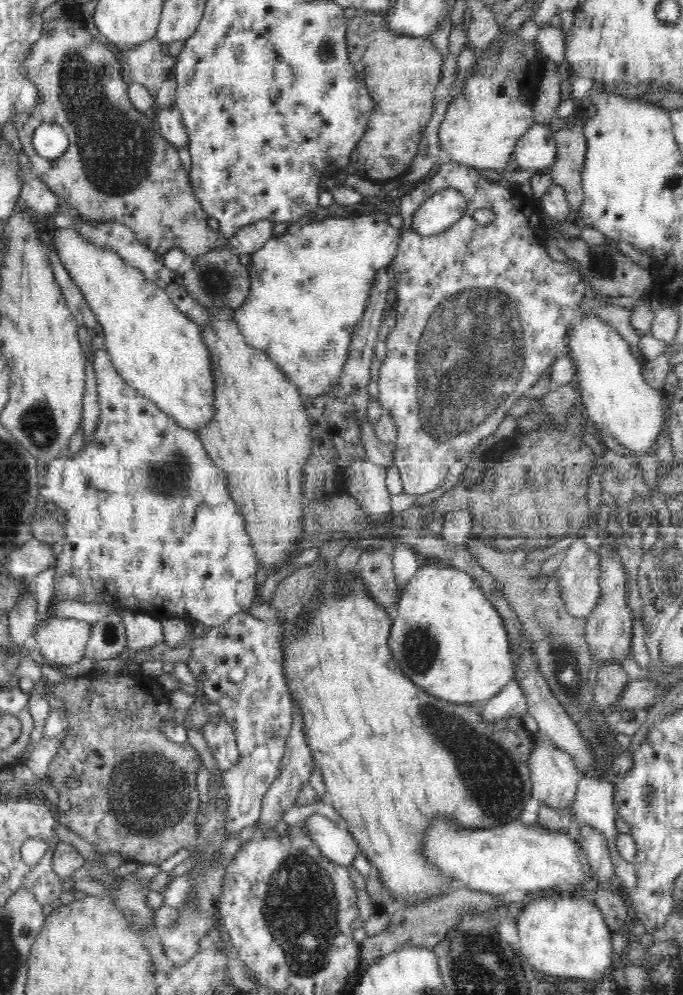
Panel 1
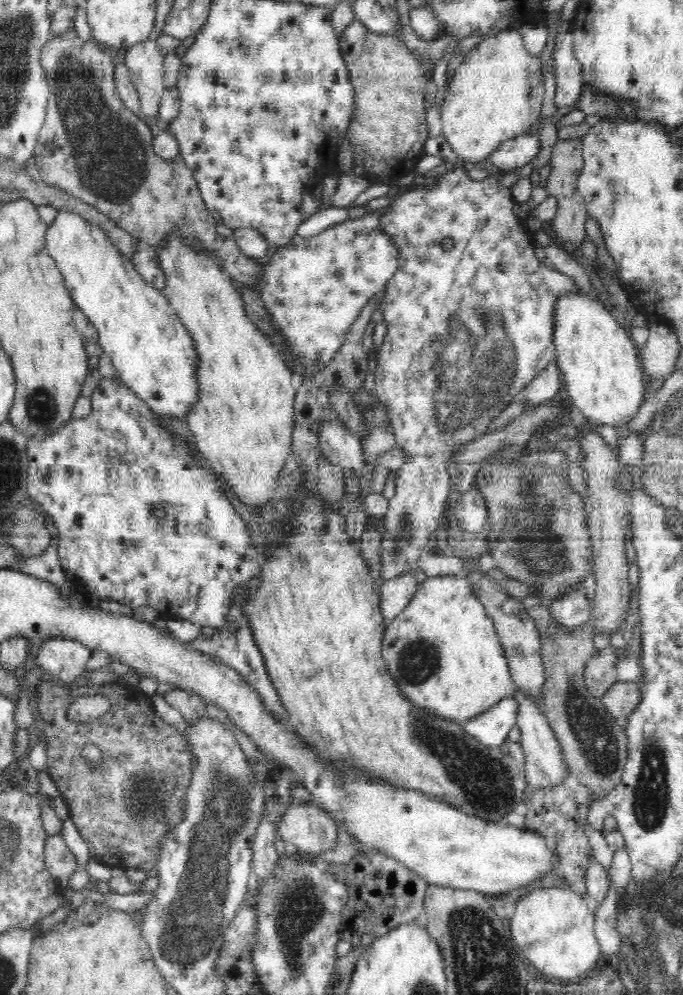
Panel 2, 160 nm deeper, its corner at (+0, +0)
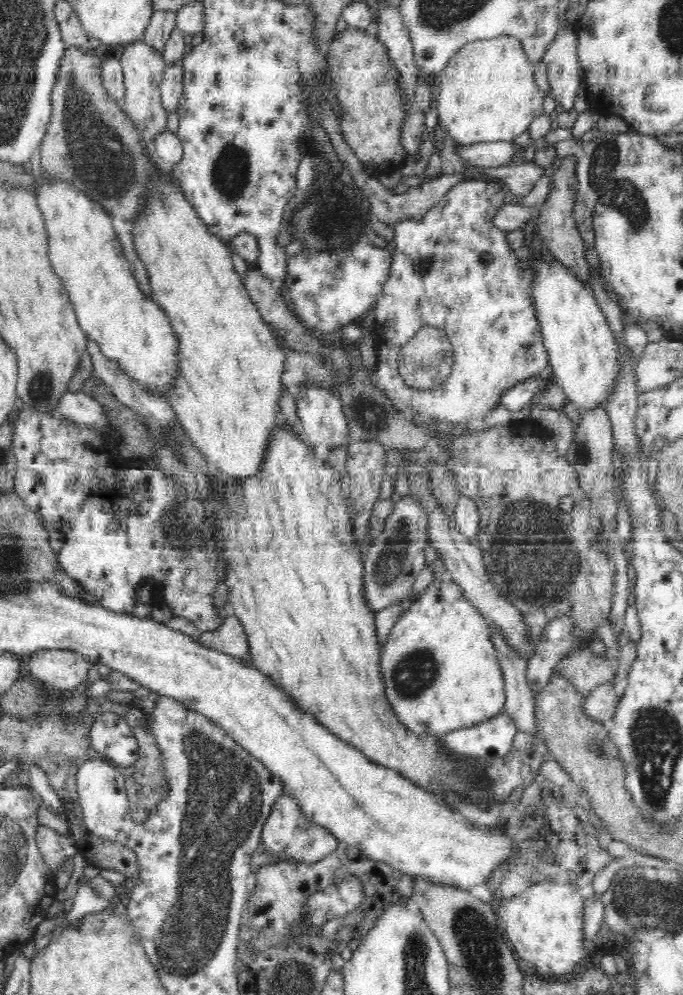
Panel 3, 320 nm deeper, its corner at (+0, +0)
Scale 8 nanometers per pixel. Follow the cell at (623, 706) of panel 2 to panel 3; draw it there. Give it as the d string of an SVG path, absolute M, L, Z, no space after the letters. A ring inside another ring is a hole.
M612 682L601 684L590 691L583 702L584 714L592 720L609 724L611 716L619 705L619 700L614 691Z

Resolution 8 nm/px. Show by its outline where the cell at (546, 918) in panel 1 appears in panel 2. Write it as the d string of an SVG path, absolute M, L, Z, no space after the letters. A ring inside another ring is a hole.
M539 888L522 895L515 904L515 914L507 922L511 940L536 970L556 978L582 978L596 966L602 952L593 931L594 908L585 896L569 888Z

